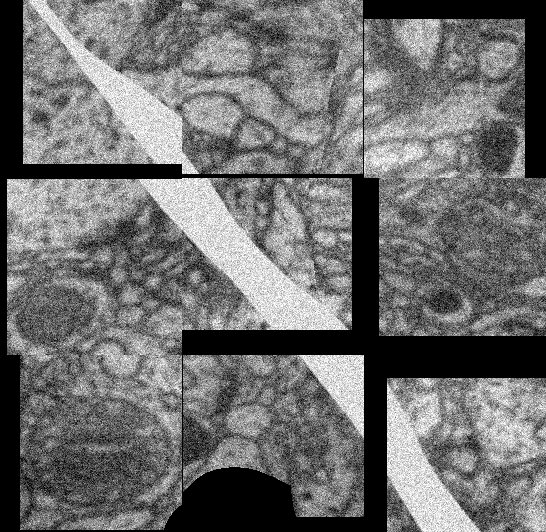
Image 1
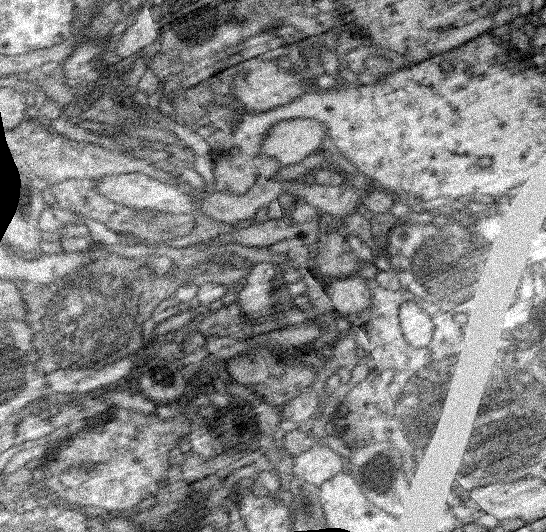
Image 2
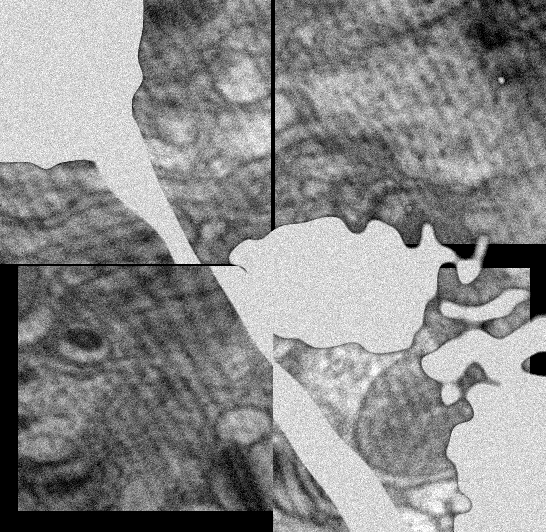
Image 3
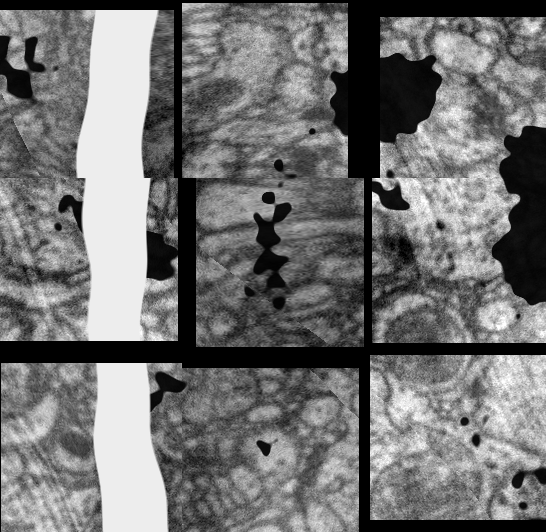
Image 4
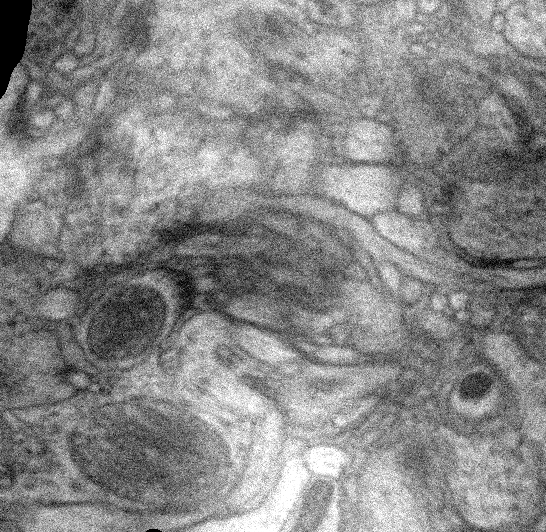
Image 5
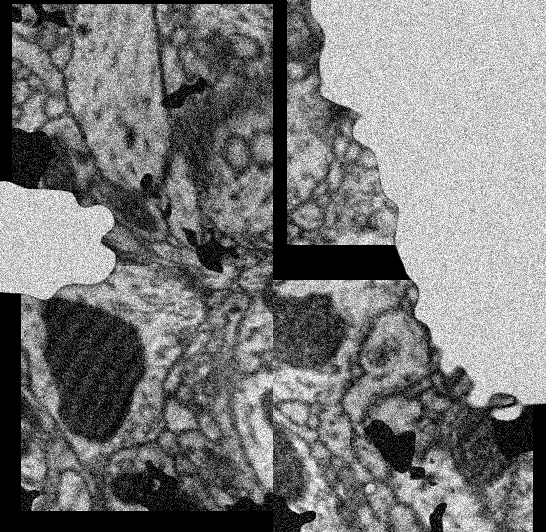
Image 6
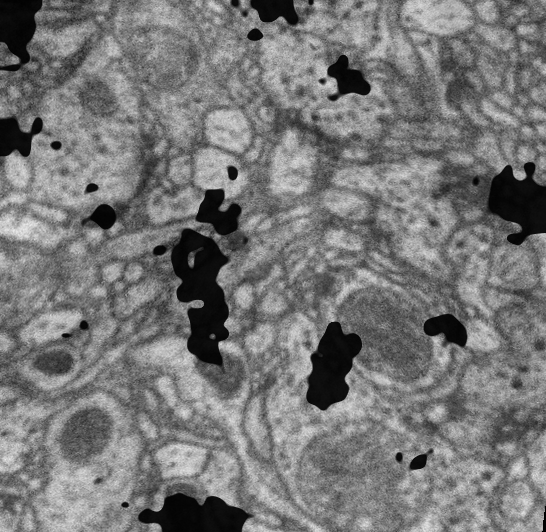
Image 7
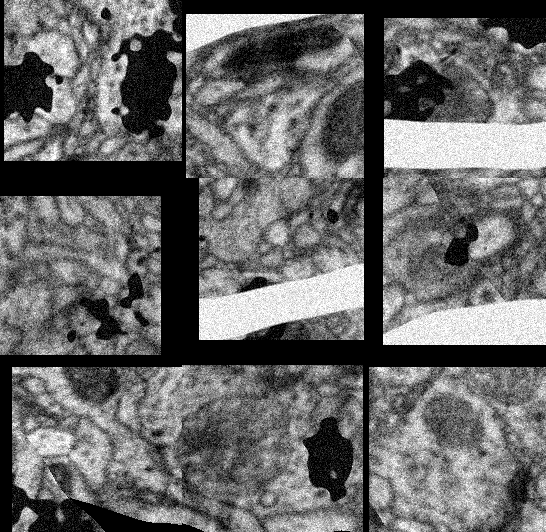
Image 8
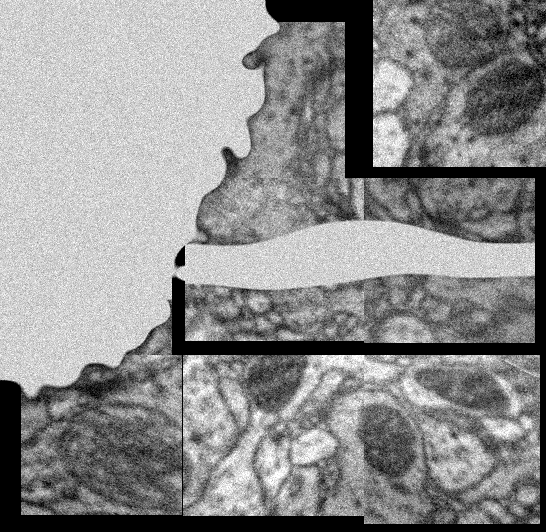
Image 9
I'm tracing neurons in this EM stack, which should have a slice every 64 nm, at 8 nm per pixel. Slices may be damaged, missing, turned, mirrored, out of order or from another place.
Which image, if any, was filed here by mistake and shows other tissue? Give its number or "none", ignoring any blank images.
6

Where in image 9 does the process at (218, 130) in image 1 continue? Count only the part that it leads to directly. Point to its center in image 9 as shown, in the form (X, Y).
(387, 141)

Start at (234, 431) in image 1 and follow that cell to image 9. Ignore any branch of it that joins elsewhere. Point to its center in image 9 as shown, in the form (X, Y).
(313, 445)

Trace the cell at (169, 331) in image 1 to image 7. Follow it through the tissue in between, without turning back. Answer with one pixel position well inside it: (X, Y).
(260, 337)

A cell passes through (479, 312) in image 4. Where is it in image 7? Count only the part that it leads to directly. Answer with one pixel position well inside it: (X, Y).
(482, 337)

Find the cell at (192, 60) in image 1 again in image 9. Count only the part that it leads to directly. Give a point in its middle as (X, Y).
(387, 85)

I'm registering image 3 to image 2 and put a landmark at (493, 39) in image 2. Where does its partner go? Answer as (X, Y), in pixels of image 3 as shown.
(468, 12)

